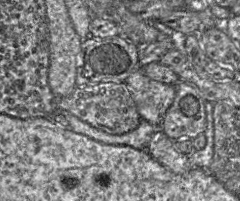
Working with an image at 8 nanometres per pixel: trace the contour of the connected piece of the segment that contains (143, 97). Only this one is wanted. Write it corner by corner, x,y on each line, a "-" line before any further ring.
138,68
125,81
142,120
159,126
173,103
174,85
158,82
147,77

